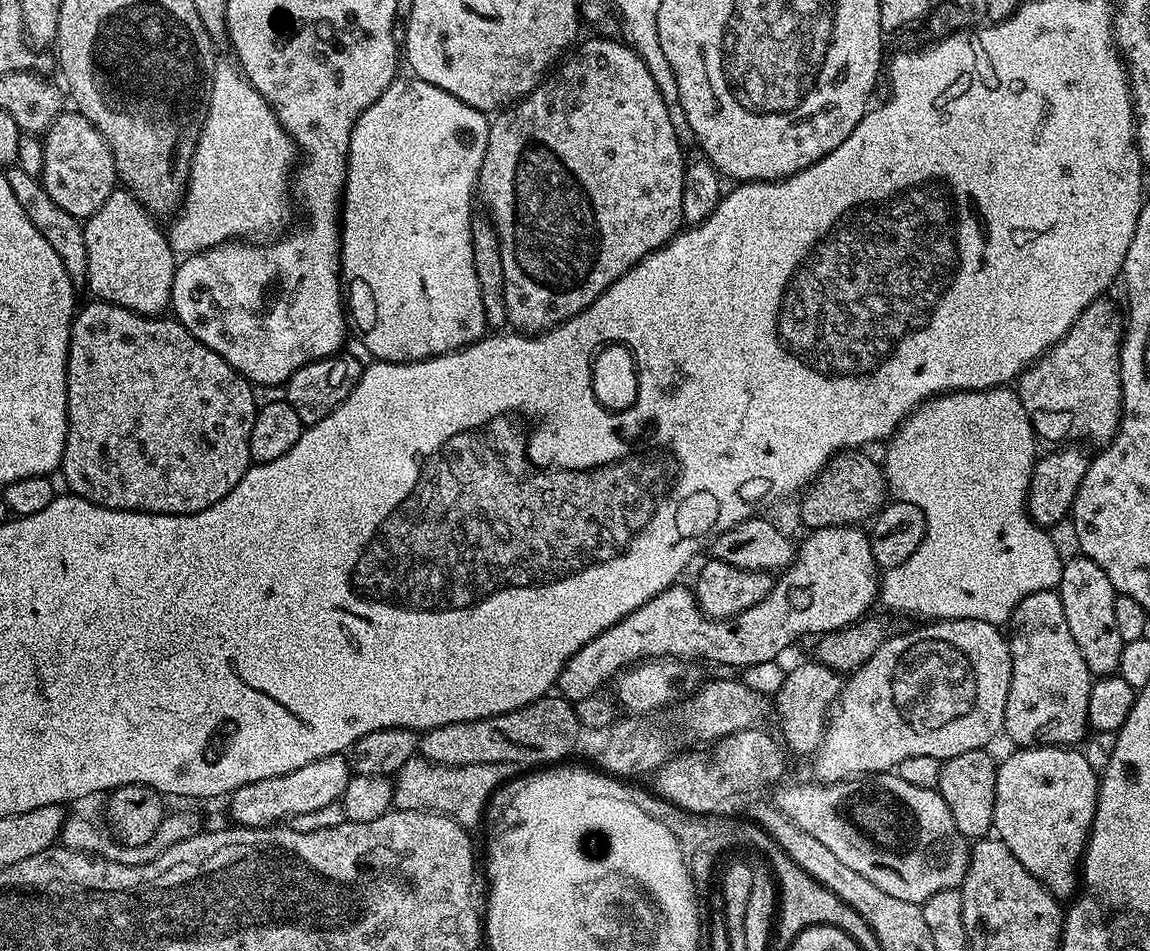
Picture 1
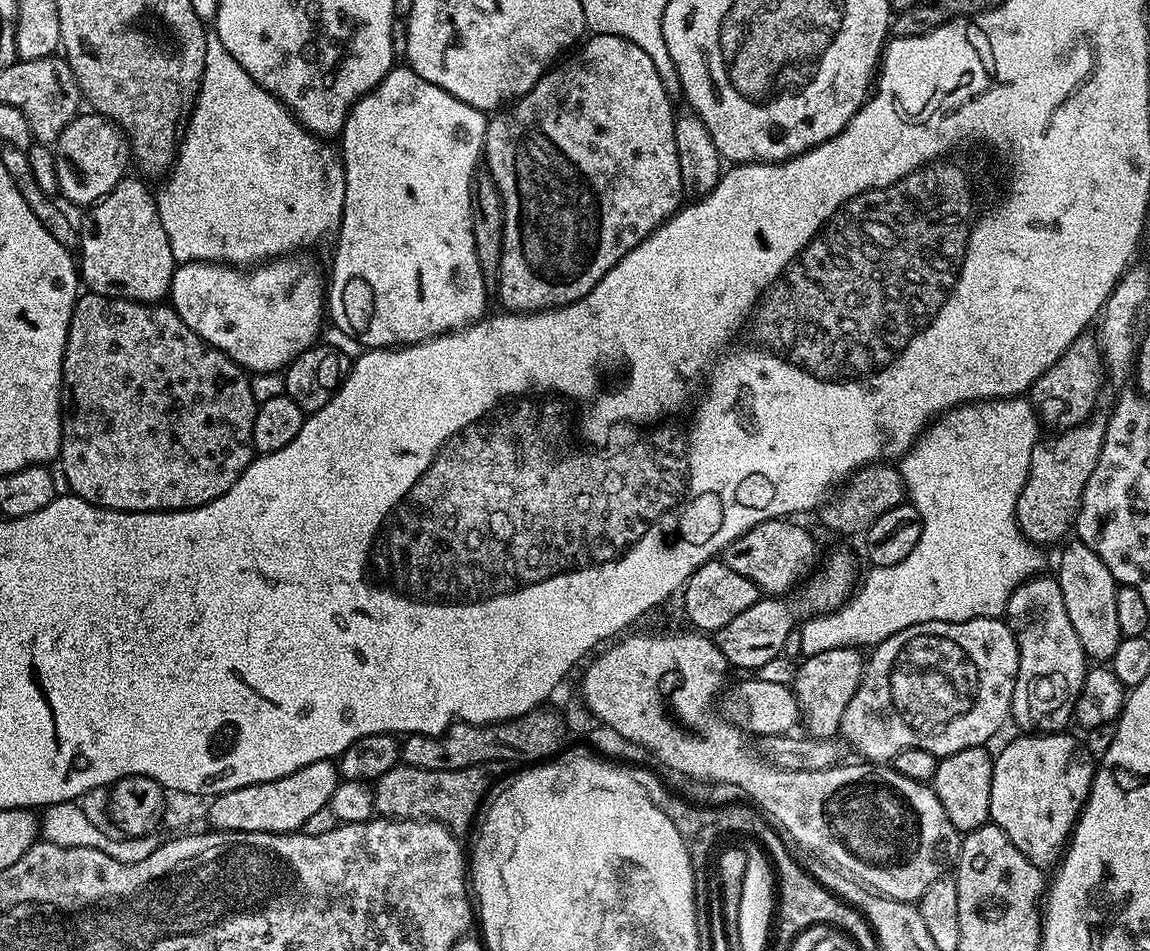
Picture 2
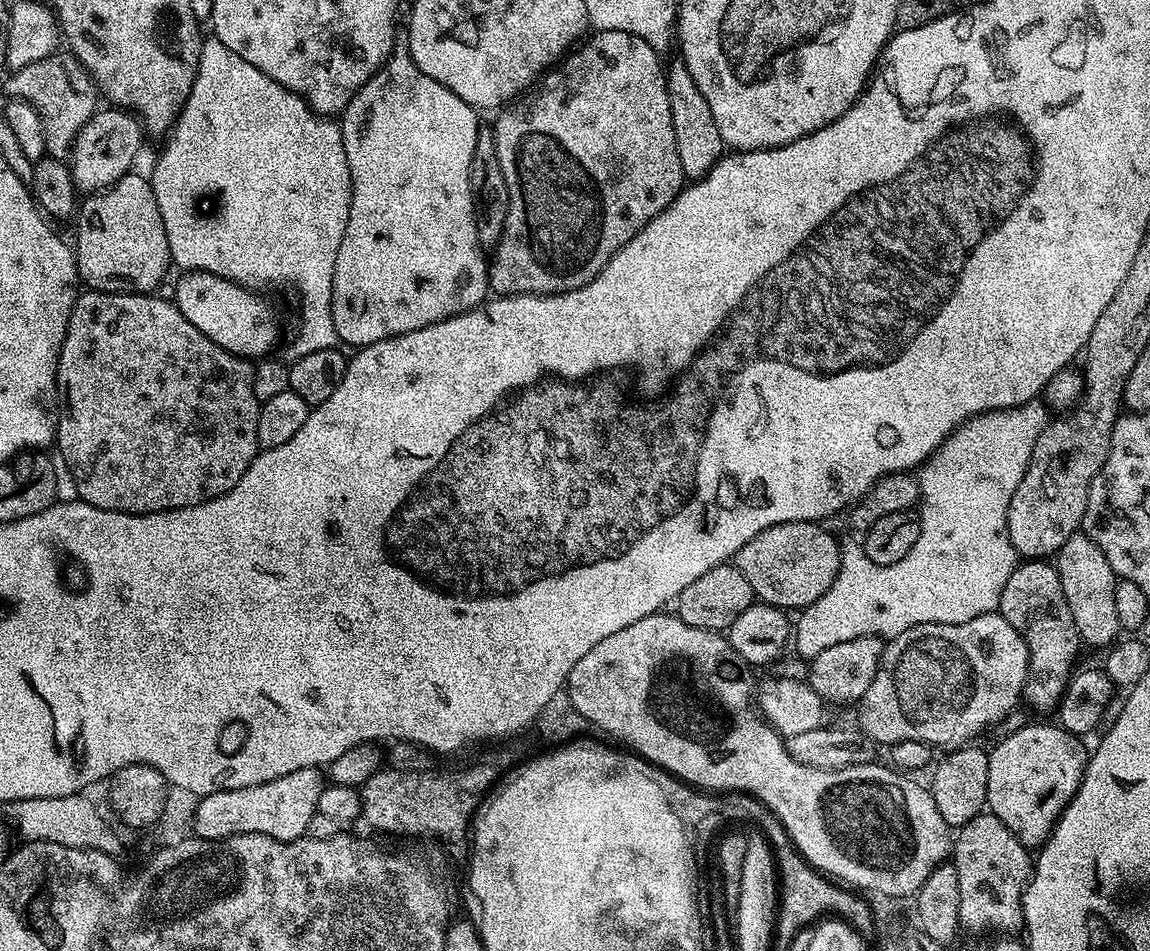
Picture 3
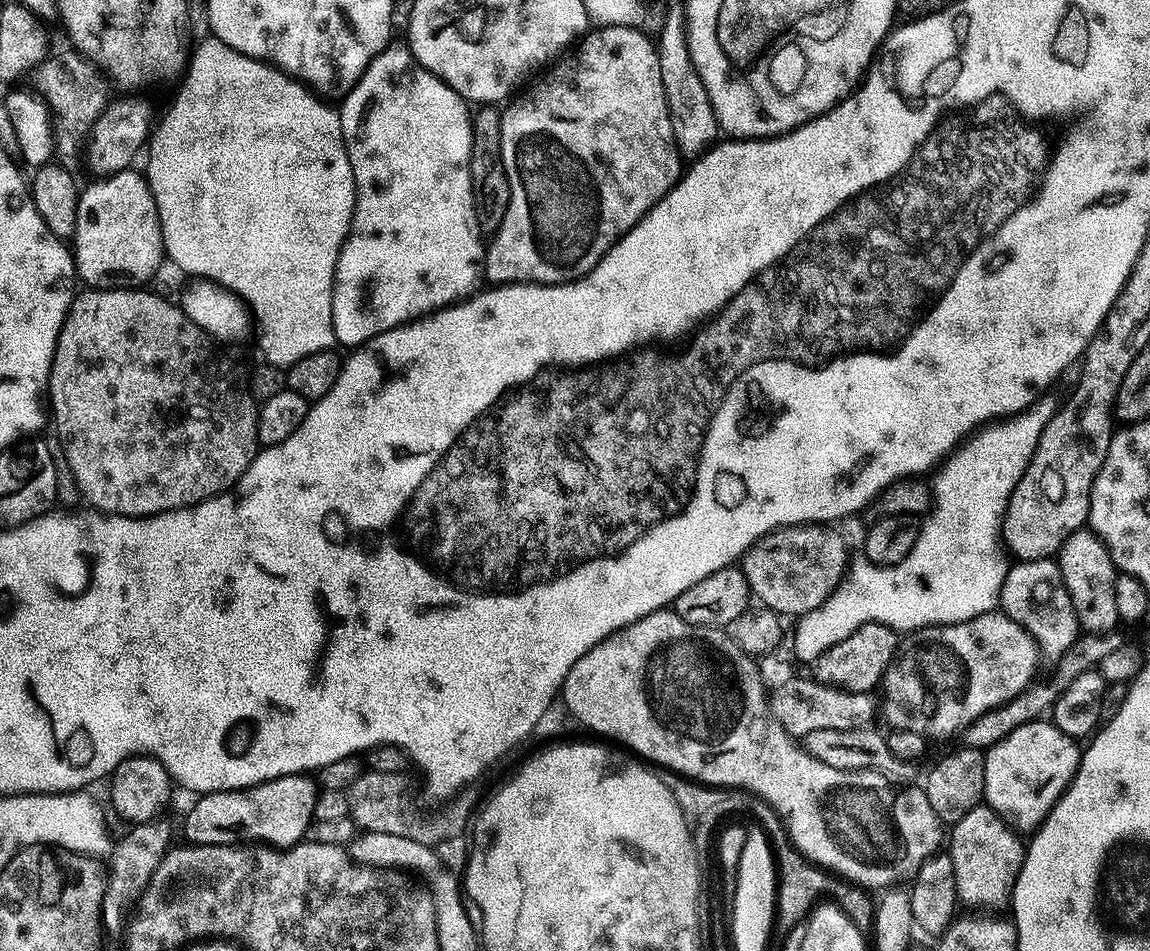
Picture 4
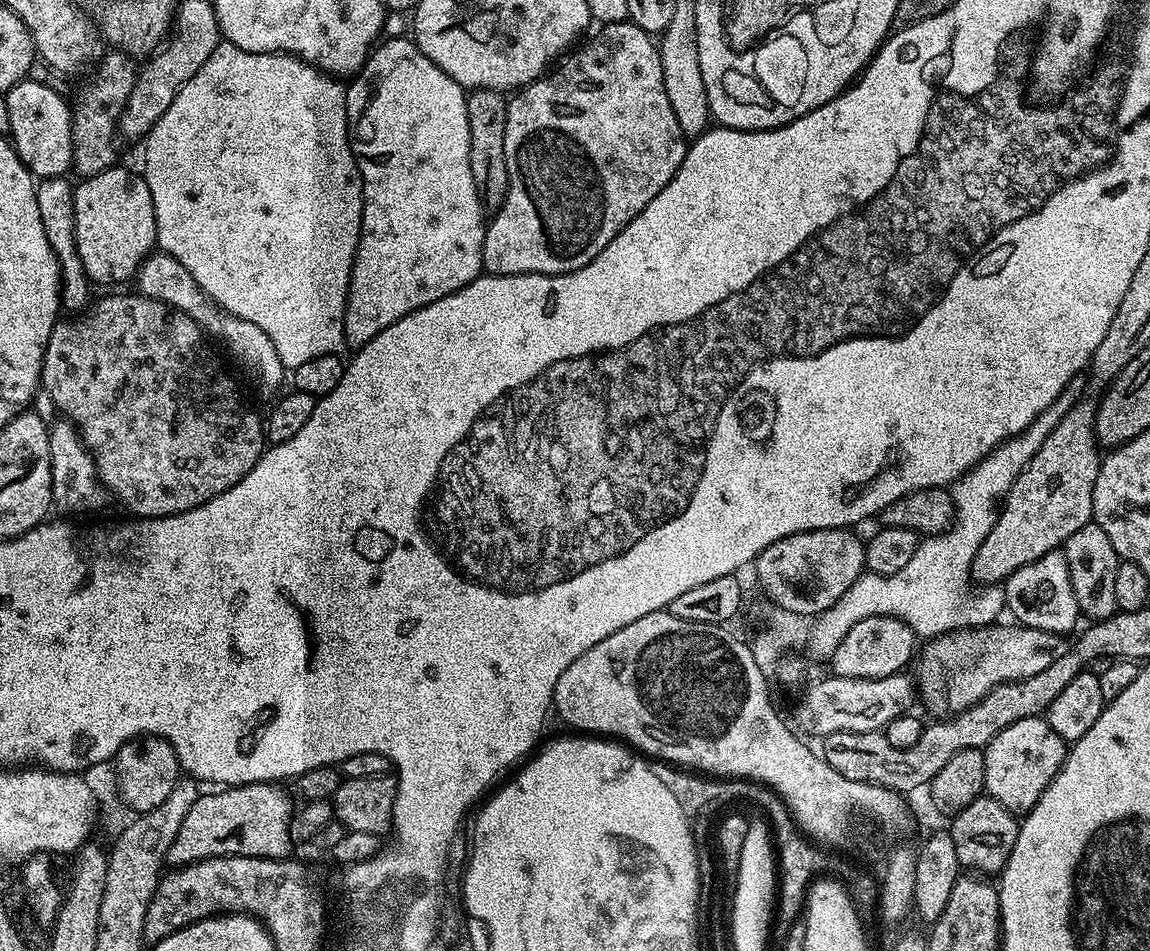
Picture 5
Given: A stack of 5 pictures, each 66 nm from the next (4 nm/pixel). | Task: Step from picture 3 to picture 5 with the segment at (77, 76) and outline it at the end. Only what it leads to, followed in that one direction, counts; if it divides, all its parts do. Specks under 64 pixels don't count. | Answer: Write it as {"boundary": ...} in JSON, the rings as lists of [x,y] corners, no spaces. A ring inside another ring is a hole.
{"boundary":[[[108,50],[99,57],[100,76],[88,80],[76,92],[76,104],[71,105],[72,110],[72,168],[77,172],[77,177],[87,178],[104,172],[107,168],[117,167],[116,140],[118,141],[118,129],[120,115],[130,98],[130,92],[134,90],[138,75],[138,64],[131,56],[125,55],[119,50]]]}

